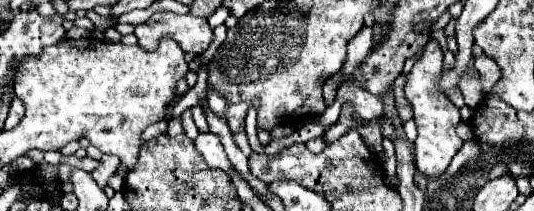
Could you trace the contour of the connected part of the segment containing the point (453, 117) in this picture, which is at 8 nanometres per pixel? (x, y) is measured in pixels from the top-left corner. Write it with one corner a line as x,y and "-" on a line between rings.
430,40
420,58
416,60
412,72
406,78
406,100
410,102
414,110
414,122
418,126
418,138
414,142
414,160
417,171
427,177
437,178
448,168
454,158
454,154
462,148
464,140
456,134
456,126
460,124
460,112
458,108
436,90
436,80
442,72
442,50
436,40

